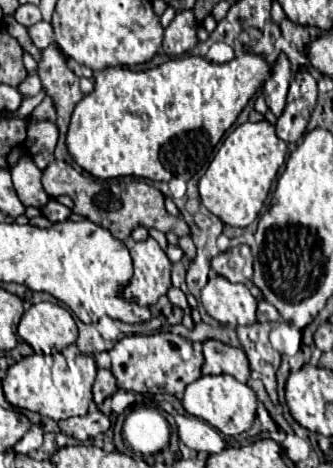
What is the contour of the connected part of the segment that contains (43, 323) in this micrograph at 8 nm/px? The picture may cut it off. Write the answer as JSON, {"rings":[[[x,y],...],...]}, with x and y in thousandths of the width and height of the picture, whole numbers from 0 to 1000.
{"rings":[[[117,645],[99,650],[63,679],[57,688],[57,718],[105,748],[105,752],[129,752],[129,756],[153,756],[159,748],[189,748],[207,735],[219,735],[231,726],[231,697],[219,675],[177,650],[153,650],[153,645]]]}

